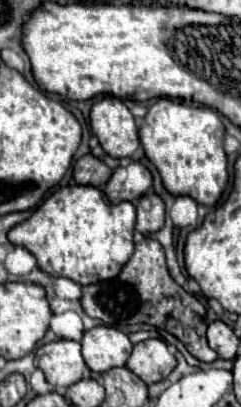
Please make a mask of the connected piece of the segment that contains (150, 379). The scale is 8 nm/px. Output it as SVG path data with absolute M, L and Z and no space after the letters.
M150 338L134 346L126 368L140 376L146 384L154 384L164 380L176 368L176 358L168 352L164 340Z

